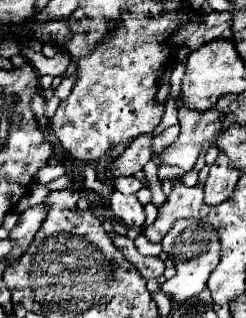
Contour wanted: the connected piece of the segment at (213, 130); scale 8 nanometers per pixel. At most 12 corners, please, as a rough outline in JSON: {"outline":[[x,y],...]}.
{"outline":[[179,111],[181,137],[161,153],[191,171],[205,143],[215,145],[227,113]]}

